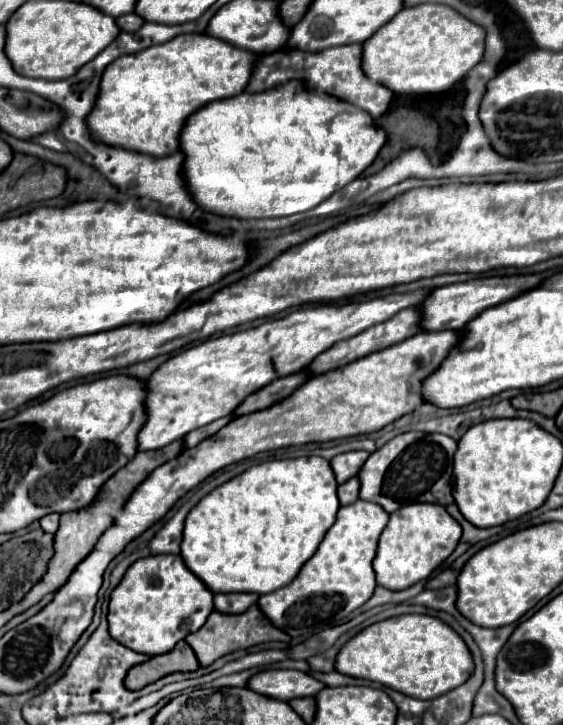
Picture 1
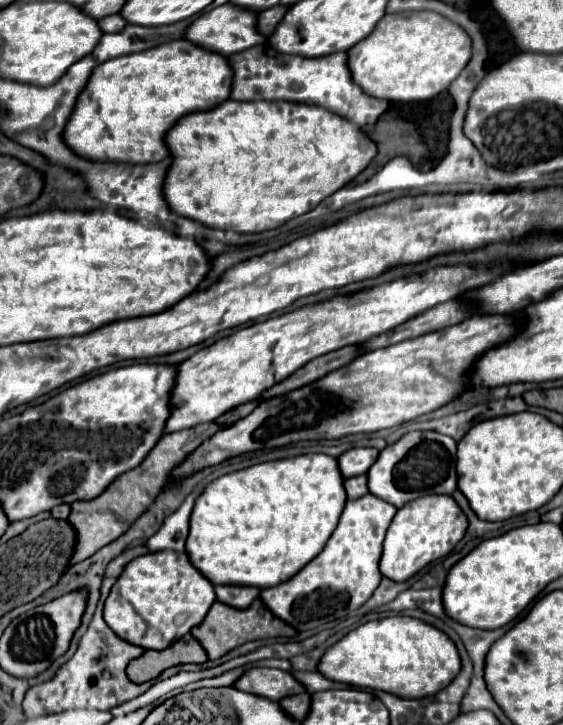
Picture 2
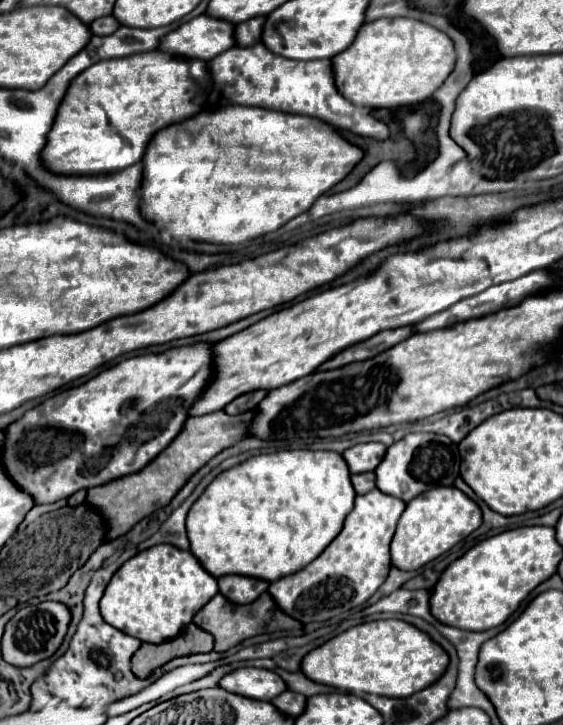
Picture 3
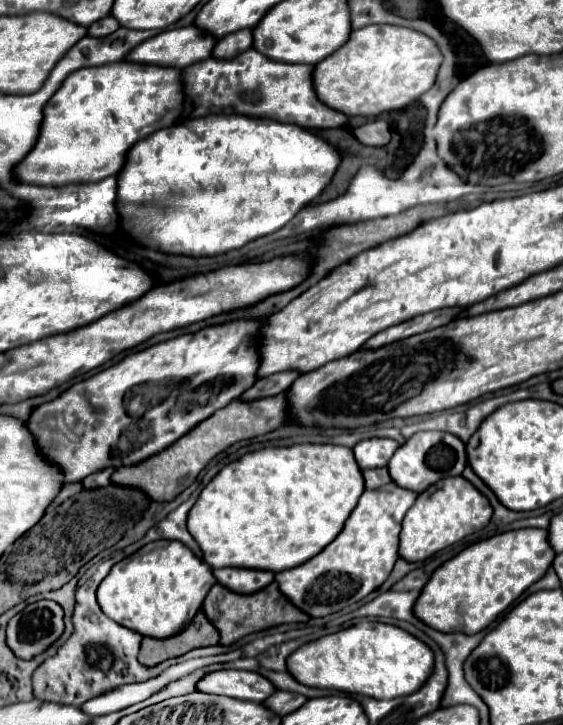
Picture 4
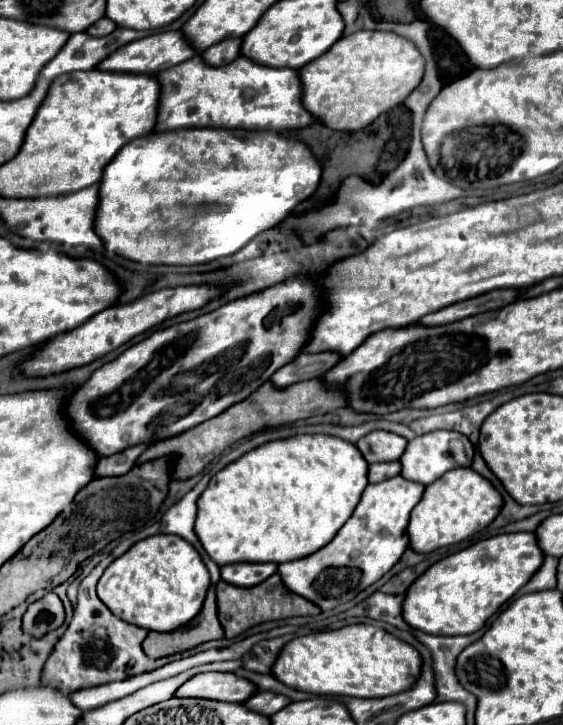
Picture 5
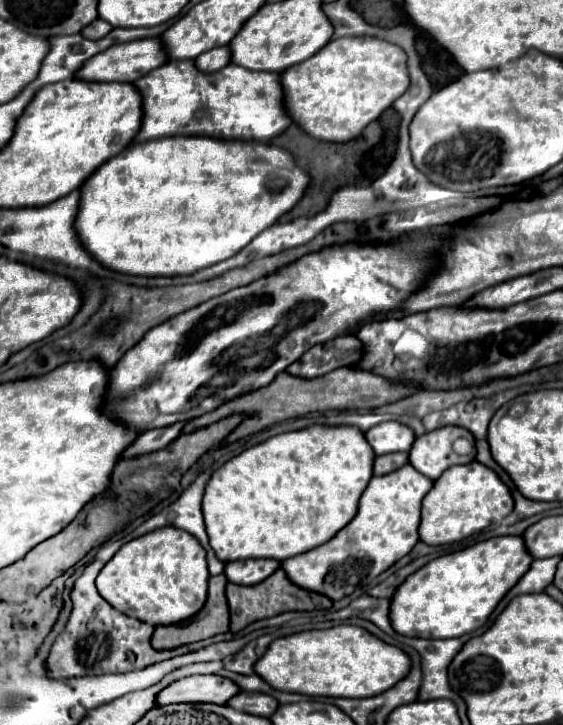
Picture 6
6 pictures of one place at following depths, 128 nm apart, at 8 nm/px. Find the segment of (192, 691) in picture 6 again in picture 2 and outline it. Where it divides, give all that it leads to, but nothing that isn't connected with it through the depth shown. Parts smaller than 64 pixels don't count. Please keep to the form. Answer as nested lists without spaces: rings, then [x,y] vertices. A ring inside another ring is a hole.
[[[252,668],[234,686],[242,692],[264,696],[276,702],[286,696],[306,692],[304,684],[300,684],[290,672],[276,668]]]

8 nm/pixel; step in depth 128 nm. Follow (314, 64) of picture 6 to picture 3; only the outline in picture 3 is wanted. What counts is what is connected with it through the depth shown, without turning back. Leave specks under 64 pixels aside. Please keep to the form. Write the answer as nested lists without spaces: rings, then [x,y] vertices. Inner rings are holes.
[[[380,18],[366,22],[354,44],[332,58],[334,80],[342,96],[358,106],[398,108],[428,100],[456,64],[452,38],[414,18]]]

